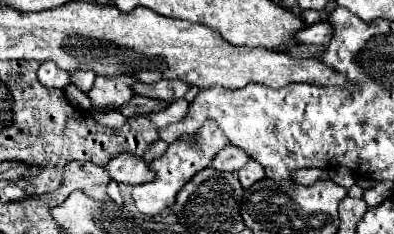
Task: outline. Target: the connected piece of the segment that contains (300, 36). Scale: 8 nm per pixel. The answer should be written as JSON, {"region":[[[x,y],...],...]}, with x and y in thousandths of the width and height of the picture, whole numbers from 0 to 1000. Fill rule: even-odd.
{"region":[[[815,90],[799,107],[784,107],[774,124],[764,124],[749,158],[759,184],[794,184],[794,192],[825,192],[830,175],[840,175],[845,150],[845,115],[840,90]]]}

